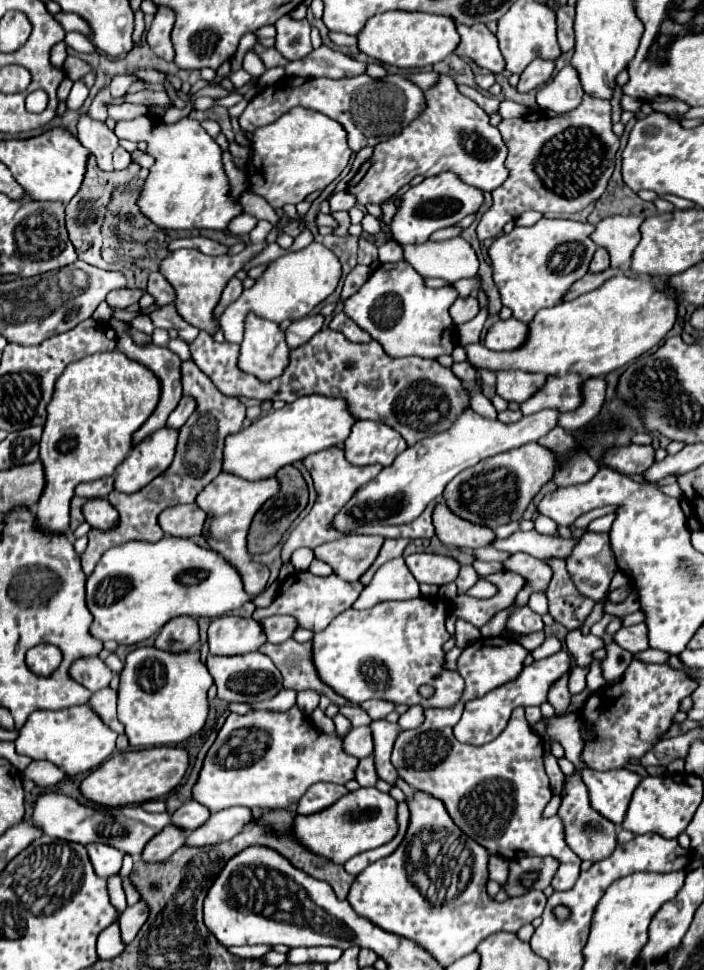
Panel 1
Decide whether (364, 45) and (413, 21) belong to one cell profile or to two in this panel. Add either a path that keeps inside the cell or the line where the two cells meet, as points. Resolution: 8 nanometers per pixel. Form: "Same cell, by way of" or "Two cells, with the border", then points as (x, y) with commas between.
Same cell, by way of (389, 35)

